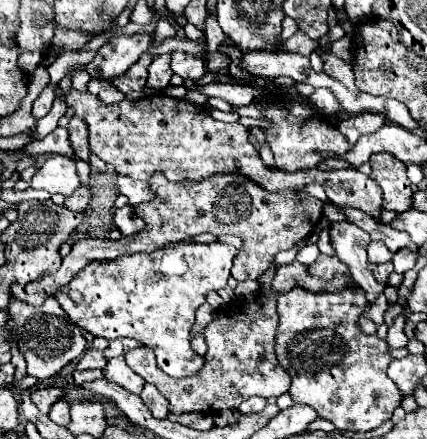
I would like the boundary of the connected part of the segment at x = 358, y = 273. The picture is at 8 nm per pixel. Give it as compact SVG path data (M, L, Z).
M332 222L330 226L330 244L336 252L336 258L344 262L352 274L352 280L366 292L368 302L384 292L384 284L376 282L368 266L366 248L370 244L368 232L348 222Z

